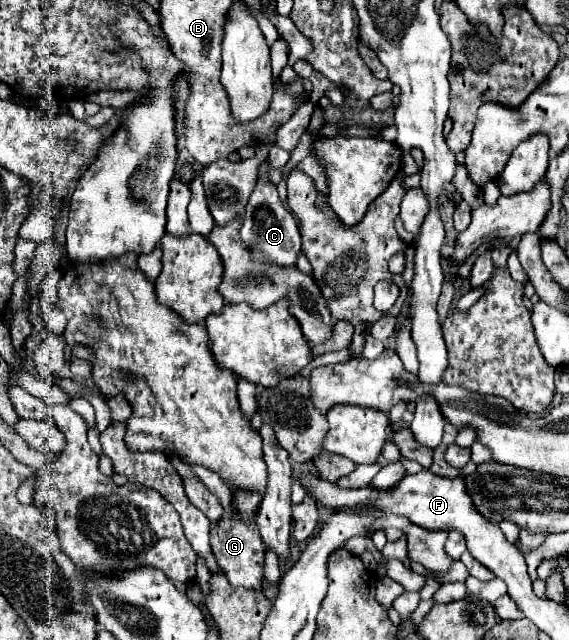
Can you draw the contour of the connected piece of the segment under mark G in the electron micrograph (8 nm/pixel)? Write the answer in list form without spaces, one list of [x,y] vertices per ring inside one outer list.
[[[222,516],[218,522],[210,524],[210,546],[212,554],[216,558],[216,564],[220,564],[220,570],[226,574],[228,582],[232,586],[242,586],[242,588],[252,588],[258,590],[262,586],[262,568],[264,568],[264,542],[260,540],[260,534],[256,532],[254,526],[248,522],[236,520],[232,516]]]

